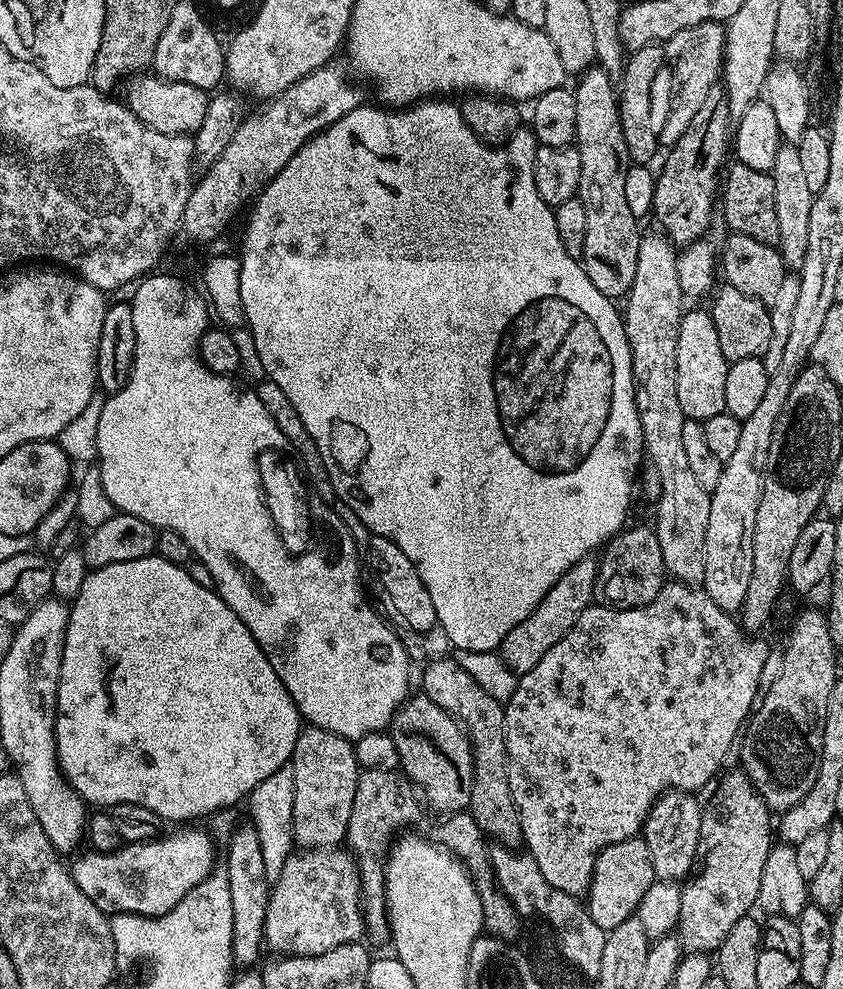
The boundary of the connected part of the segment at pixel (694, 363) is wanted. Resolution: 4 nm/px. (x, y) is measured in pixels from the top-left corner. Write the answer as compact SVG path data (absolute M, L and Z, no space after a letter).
M696 308L680 317L678 330L678 402L689 420L706 421L722 414L726 406L726 374L729 361L722 354L711 311Z

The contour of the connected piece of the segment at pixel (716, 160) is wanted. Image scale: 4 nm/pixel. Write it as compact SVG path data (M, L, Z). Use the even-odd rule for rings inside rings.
M717 86L706 94L706 102L702 102L698 114L694 114L690 126L686 126L686 134L682 134L667 149L668 157L664 165L658 168L651 215L656 216L661 224L659 227L663 235L677 246L693 244L707 233L704 231L712 220L712 207L718 204L718 185L726 164L724 155L730 152L733 128L734 119L727 105L727 94L723 87Z

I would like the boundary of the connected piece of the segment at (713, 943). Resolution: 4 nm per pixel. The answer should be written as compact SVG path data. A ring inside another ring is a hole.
M742 770L735 771L725 771L719 777L718 783L711 789L711 792L713 791L712 797L709 798L708 804L706 800L703 805L700 813L701 840L698 842L696 856L698 863L680 889L682 910L680 911L678 935L683 951L688 954L694 952L715 953L720 943L733 929L734 924L749 915L753 911L752 907L754 909L757 907L762 886L762 866L766 866L766 858L774 846L773 813L758 794L758 790L754 790L748 775Z

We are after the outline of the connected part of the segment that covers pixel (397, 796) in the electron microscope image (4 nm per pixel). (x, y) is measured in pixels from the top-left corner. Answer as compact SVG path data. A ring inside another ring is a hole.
M378 768L361 771L358 786L354 790L354 810L350 810L346 848L354 857L356 871L360 874L364 930L367 939L372 939L376 944L387 945L390 940L388 911L384 901L384 866L388 850L397 833L404 830L399 828L419 822L420 804L422 808L417 789L403 771Z

